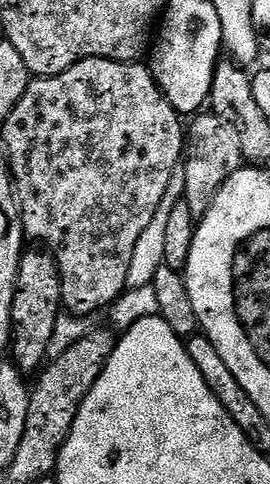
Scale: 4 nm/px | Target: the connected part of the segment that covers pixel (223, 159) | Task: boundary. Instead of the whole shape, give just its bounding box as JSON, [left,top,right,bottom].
[181,113,245,217]

